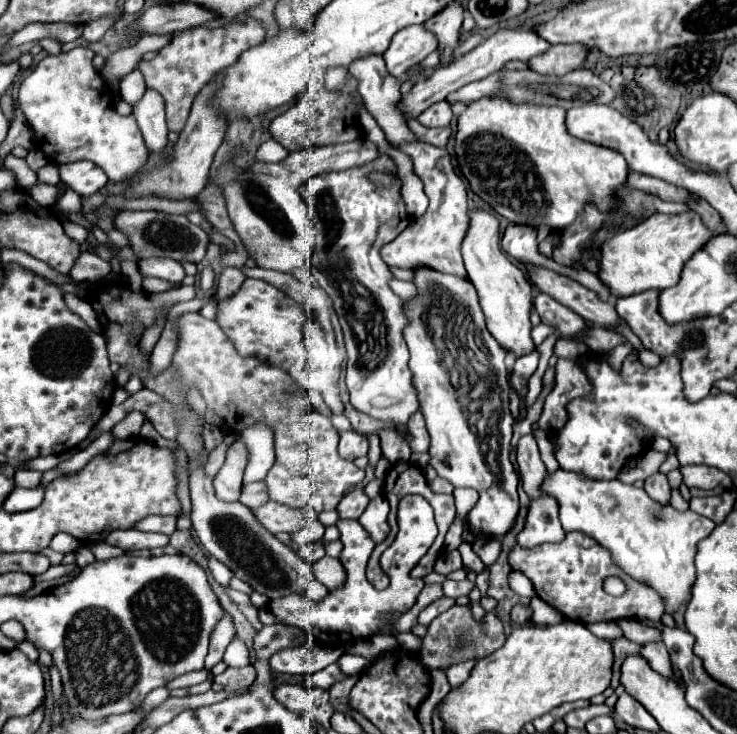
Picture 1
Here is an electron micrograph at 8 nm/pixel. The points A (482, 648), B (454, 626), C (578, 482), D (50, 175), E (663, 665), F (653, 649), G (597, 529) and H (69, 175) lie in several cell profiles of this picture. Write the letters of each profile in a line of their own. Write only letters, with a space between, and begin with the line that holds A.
A B
C G
D
E F
H

